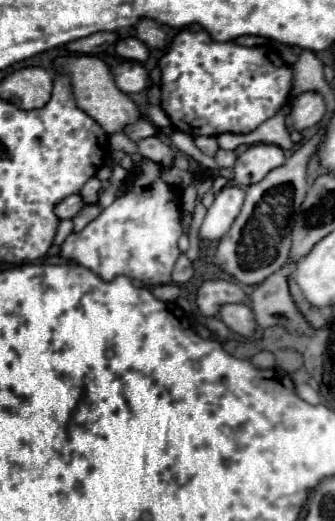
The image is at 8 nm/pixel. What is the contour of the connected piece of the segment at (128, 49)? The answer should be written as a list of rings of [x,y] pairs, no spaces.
[[[136,37],[120,39],[118,45],[116,45],[116,53],[124,59],[132,59],[132,61],[138,61],[138,63],[144,63],[150,57],[150,49]]]

